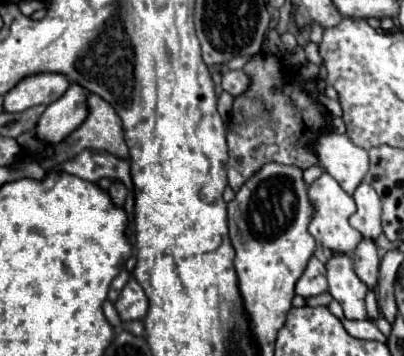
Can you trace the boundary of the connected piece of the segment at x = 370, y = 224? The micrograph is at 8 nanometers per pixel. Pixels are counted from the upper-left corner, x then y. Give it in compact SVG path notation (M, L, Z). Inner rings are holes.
M361 182L353 194L357 212L349 218L351 226L357 228L367 238L377 238L381 234L381 200L371 184Z

